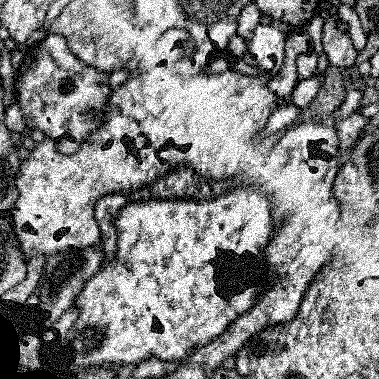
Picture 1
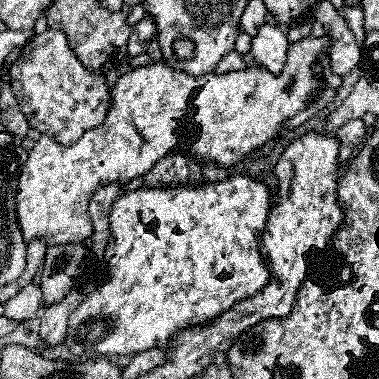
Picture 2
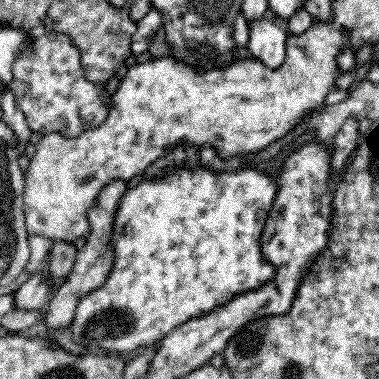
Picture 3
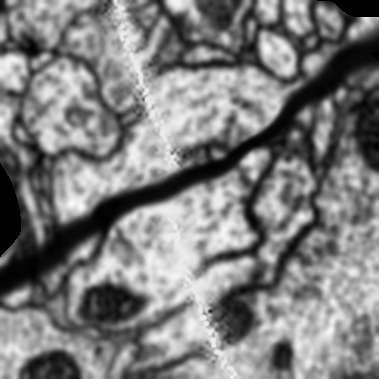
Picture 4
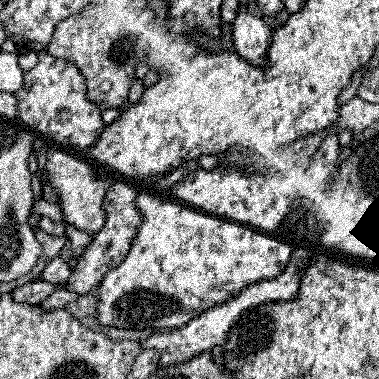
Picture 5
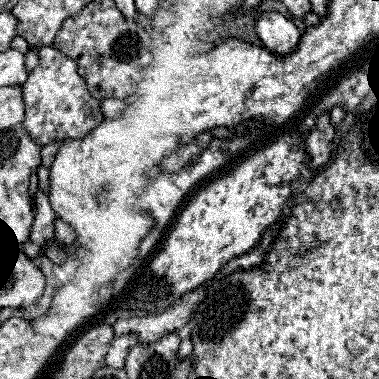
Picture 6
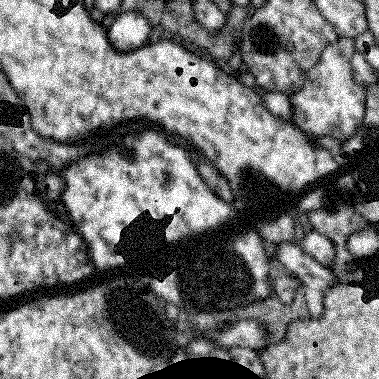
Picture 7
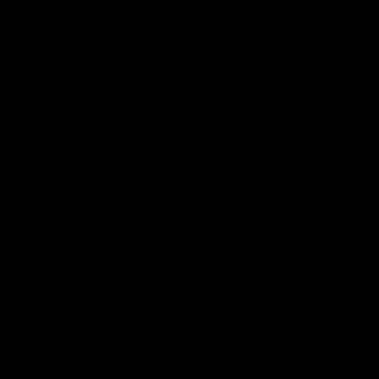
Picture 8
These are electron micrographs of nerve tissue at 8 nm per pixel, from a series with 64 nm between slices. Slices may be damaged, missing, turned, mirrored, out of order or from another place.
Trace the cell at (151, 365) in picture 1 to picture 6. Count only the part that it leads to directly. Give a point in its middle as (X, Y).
(121, 348)

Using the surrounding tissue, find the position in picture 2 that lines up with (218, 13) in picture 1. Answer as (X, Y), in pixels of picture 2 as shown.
(223, 18)

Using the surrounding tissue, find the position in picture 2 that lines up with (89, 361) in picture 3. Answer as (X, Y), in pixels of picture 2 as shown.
(89, 361)

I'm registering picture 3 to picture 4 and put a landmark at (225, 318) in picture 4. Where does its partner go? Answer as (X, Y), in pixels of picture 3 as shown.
(239, 340)

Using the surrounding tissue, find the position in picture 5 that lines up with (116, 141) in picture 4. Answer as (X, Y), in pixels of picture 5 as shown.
(100, 137)

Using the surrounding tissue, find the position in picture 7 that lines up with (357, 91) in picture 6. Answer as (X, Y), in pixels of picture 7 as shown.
(15, 136)

